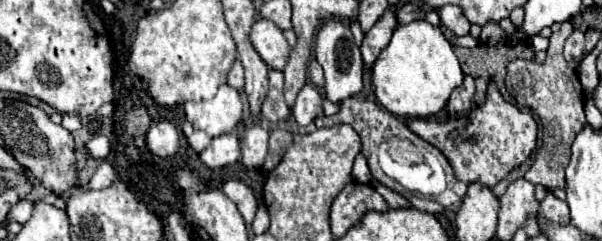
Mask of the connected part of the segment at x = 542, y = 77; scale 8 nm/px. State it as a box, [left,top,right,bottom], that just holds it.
[506,22,584,188]

